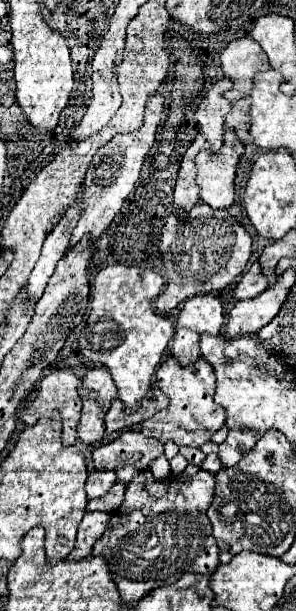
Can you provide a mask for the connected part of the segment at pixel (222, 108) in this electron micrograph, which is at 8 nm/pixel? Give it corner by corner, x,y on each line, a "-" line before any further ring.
225,79
221,81
221,97
217,91
217,85
213,85
213,89
209,89
209,93
205,93
205,101
201,101
201,105
197,105
197,129
199,133
207,139
207,145
211,151
219,151
223,145
221,133
223,133
223,121
225,115
231,109
231,103
223,97
223,93
229,89
231,81

